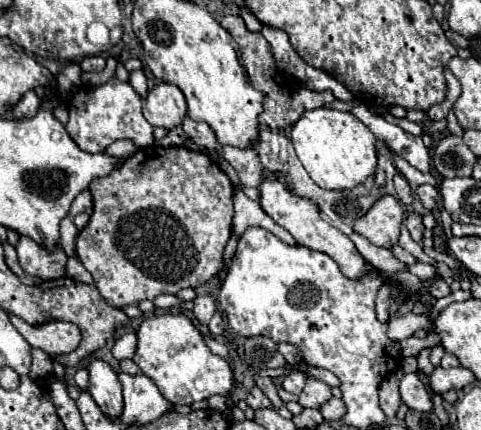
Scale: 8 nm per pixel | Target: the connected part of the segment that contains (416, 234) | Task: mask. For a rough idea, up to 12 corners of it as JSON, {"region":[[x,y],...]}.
{"region":[[409,217],[407,229],[411,239],[421,243],[421,217]]}

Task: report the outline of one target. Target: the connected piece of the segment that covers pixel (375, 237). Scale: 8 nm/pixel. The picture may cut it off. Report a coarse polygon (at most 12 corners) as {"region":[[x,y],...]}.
{"region":[[385,195],[353,225],[377,247],[391,249],[405,213]]}

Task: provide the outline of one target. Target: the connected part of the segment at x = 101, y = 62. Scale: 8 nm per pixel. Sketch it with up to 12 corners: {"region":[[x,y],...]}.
{"region":[[85,57],[81,61],[83,71],[103,71],[105,57]]}

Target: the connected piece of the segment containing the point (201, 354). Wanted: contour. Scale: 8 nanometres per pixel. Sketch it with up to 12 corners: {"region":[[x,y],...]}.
{"region":[[183,315],[137,329],[139,365],[175,405],[233,389]]}

